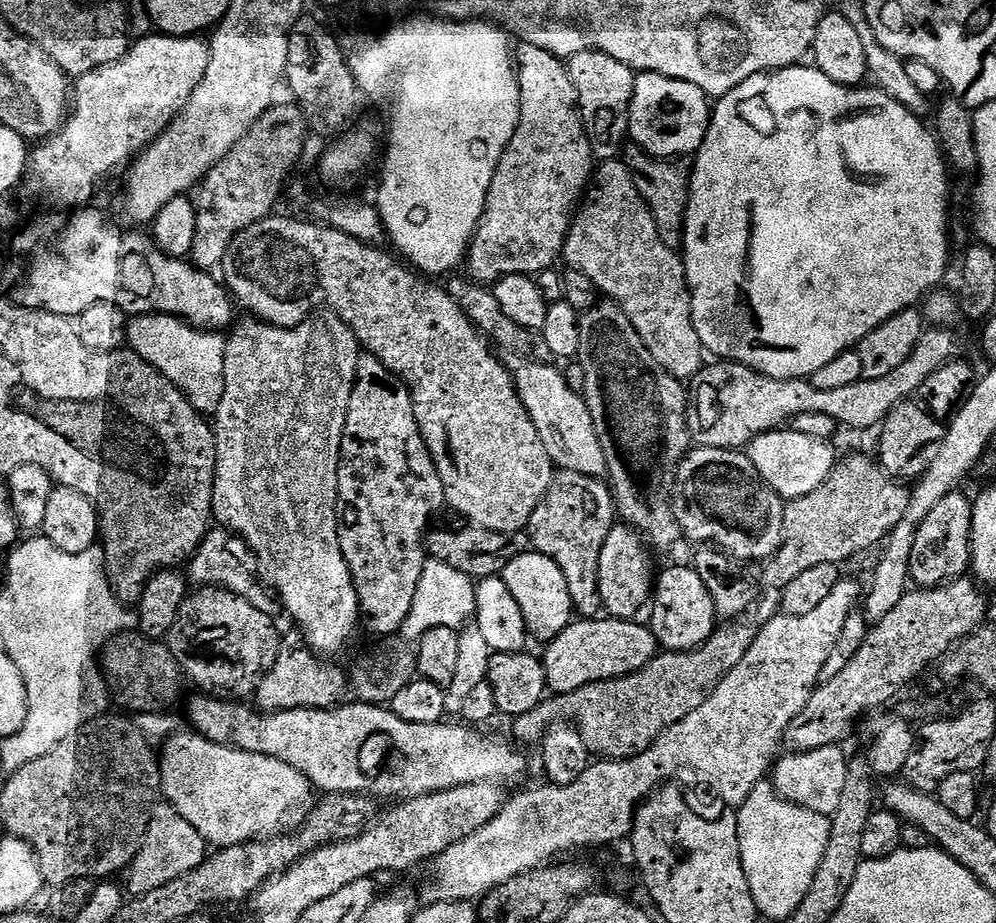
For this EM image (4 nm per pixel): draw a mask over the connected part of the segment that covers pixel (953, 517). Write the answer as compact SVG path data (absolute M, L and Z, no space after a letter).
M960 490L946 494L919 526L910 556L911 581L919 587L936 587L963 577L972 561L972 505Z

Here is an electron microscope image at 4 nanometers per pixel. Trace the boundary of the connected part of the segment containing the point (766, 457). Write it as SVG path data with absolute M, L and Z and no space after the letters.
M791 430L764 432L752 441L746 454L754 462L758 474L785 501L802 498L810 494L810 490L818 490L822 482L832 472L834 455L831 443L815 440L806 434L798 434Z

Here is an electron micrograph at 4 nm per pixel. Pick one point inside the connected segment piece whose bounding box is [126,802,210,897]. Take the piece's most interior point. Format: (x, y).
(172, 847)

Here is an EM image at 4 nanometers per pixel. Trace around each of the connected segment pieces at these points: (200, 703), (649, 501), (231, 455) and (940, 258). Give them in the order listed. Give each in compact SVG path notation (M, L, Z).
M196 694L200 696L192 696L188 700L188 718L187 723L199 735L206 737L208 740L214 741L216 744L235 745L243 752L257 752L258 754L266 754L278 758L282 762L286 762L286 766L294 766L294 770L307 778L317 789L325 788L323 791L328 794L359 794L361 796L371 796L377 801L383 802L399 802L401 800L413 800L419 796L429 796L435 792L442 790L450 790L458 786L473 784L474 782L482 782L490 780L493 782L505 782L504 780L520 780L528 772L528 760L523 756L521 749L517 747L511 739L503 740L500 736L487 736L484 732L479 732L479 727L469 726L467 723L448 724L449 722L441 722L438 724L411 724L402 718L398 718L387 707L374 703L349 702L341 703L339 706L331 708L291 708L290 710L282 710L281 712L263 712L255 707L247 708L247 703L237 702L232 698L221 698L216 694Z
M611 298L601 299L593 308L586 310L580 318L580 329L582 330L582 342L580 343L578 363L586 370L586 390L582 395L592 415L592 421L598 434L598 442L602 442L602 450L606 454L606 462L608 463L606 480L612 489L619 519L623 521L624 524L631 525L635 528L640 536L642 536L653 549L656 547L658 551L664 552L667 548L674 547L679 540L682 540L680 521L674 508L672 512L672 500L674 504L676 475L680 469L680 464L694 444L692 435L688 432L688 388L685 387L677 376L671 376L669 372L662 370L662 366L658 366L658 362L654 362L654 354L650 354L650 350L646 350L646 342L642 342L638 330L634 330L630 318L626 318L626 314L615 300Z
M316 310L298 326L279 328L265 323L259 318L244 320L227 333L225 346L225 390L221 402L214 413L214 431L216 433L216 477L212 495L212 515L223 527L247 540L249 548L261 561L268 563L268 576L280 594L284 608L296 619L295 627L303 632L308 647L324 658L332 658L356 636L356 627L361 627L362 617L356 587L352 581L352 571L342 554L340 545L340 518L338 515L338 466L340 465L340 447L346 426L346 414L350 406L350 394L356 384L356 371L362 355L361 341L357 340L354 330L341 316L331 310Z
M793 66L777 68L775 72L759 72L750 78L746 78L746 82L742 82L734 90L730 90L715 101L708 121L708 133L702 142L700 151L695 153L694 163L692 164L692 189L688 199L688 213L684 223L684 242L682 245L684 274L688 278L688 289L692 292L694 330L698 330L698 338L702 342L705 353L712 355L713 352L716 355L713 357L719 358L721 361L744 364L748 368L753 368L755 372L761 372L770 378L778 378L779 380L810 378L814 374L814 370L826 366L826 362L830 362L830 358L838 358L840 352L855 349L860 340L866 338L866 334L870 334L870 330L882 326L882 322L886 322L894 314L919 305L939 285L936 283L943 278L944 271L948 268L948 172L950 173L950 168L946 163L944 153L941 151L941 143L934 135L933 129L929 125L927 128L924 125L927 123L921 117L916 116L909 108L902 106L902 102L890 98L875 86L847 88L841 84L830 82L830 78L826 78L826 74L822 74L815 66L804 67Z

